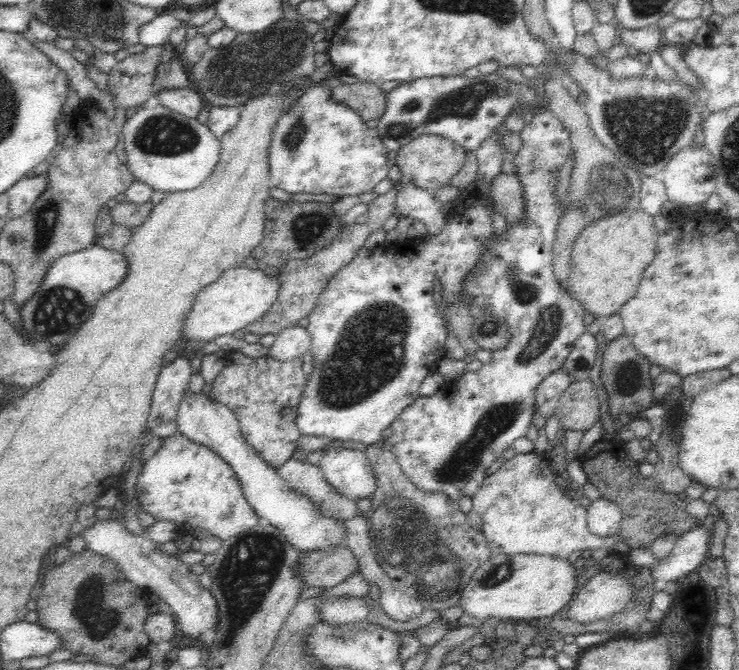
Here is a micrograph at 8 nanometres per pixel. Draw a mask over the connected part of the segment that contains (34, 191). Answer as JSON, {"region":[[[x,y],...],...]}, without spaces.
{"region":[[[42,173],[38,176],[21,178],[8,191],[9,207],[6,219],[18,218],[26,214],[36,203],[48,184],[48,177]]]}

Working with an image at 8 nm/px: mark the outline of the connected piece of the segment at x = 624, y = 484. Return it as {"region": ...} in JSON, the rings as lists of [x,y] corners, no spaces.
{"region":[[[601,438],[579,459],[587,480],[600,491],[600,497],[620,507],[622,520],[617,534],[624,549],[648,549],[659,536],[680,536],[692,527],[699,526],[698,519],[688,514],[686,503],[678,494],[668,493],[659,488],[653,477],[642,477],[639,473],[639,462],[630,459],[624,447],[625,445],[616,439]]]}

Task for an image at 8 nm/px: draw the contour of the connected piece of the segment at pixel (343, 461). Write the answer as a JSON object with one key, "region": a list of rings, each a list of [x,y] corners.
{"region":[[[331,448],[319,462],[324,480],[350,501],[371,498],[377,487],[376,475],[364,451]]]}

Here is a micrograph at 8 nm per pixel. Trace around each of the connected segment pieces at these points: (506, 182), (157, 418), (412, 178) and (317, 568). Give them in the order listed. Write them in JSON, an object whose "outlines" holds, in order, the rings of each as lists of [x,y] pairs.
{"outlines":[[[[500,172],[490,180],[489,189],[492,201],[507,222],[520,222],[524,218],[524,192],[516,174]]],[[[176,357],[169,365],[164,365],[158,375],[154,392],[152,392],[151,409],[147,420],[147,429],[153,438],[166,438],[177,431],[177,410],[180,408],[182,397],[186,394],[192,368],[190,358]]],[[[424,134],[408,142],[408,145],[399,147],[392,163],[400,169],[403,182],[412,183],[420,189],[435,191],[448,184],[452,176],[461,170],[466,153],[464,147],[448,138],[436,134]]],[[[346,545],[332,551],[304,553],[292,571],[296,571],[302,588],[316,586],[330,588],[358,570],[358,561]]]]}

